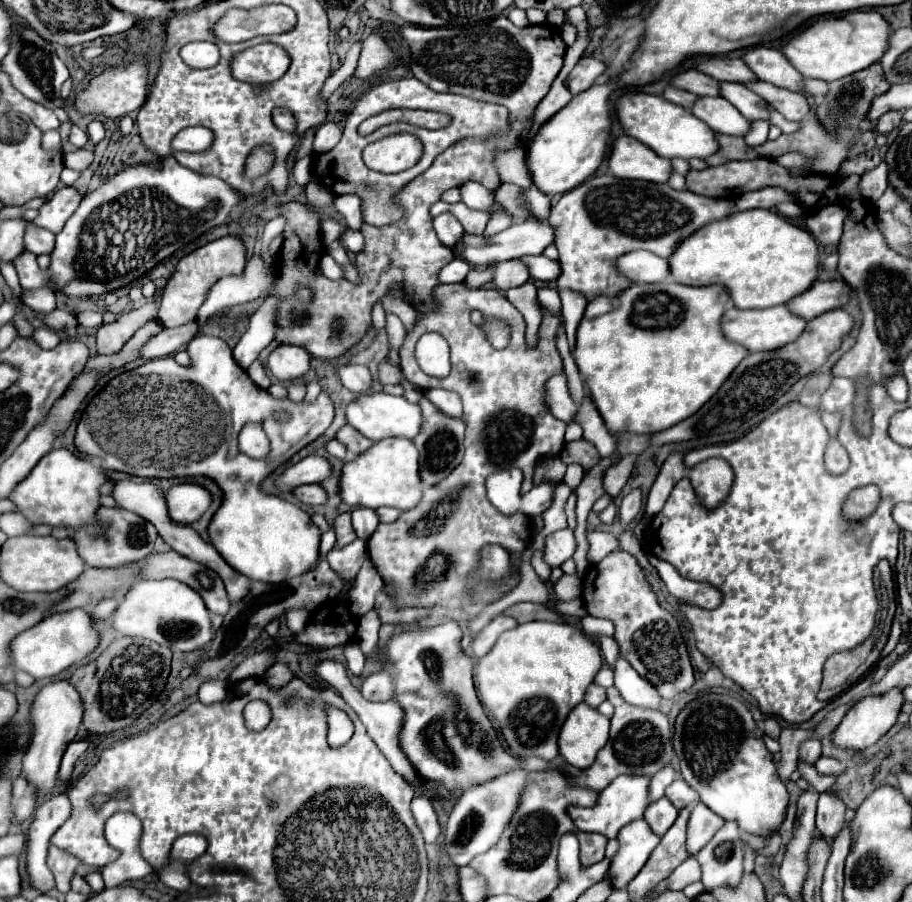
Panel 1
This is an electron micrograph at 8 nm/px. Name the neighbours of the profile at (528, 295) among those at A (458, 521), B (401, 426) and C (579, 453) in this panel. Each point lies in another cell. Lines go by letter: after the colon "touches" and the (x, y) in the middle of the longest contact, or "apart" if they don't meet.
A: touches (539, 330)
B: apart
C: apart

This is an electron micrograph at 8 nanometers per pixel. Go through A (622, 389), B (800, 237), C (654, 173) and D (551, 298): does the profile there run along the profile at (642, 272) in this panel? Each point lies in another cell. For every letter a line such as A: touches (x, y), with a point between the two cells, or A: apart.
A: touches (650, 283)
B: touches (669, 268)
C: apart
D: apart

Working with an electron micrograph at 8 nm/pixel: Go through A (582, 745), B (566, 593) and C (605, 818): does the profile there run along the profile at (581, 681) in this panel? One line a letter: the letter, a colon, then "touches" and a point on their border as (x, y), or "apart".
A: touches (562, 724)
B: apart
C: apart

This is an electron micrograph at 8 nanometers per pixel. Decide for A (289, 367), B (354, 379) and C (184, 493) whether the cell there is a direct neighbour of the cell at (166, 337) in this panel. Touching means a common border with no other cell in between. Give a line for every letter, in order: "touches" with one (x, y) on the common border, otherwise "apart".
A: apart
B: apart
C: apart

